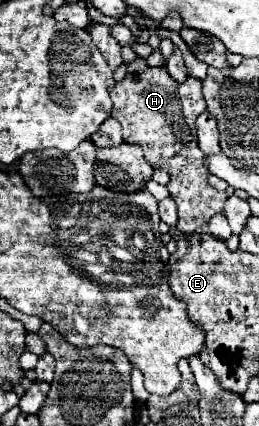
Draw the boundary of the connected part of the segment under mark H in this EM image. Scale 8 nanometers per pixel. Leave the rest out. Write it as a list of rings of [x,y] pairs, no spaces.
[[[145,68],[137,74],[125,74],[125,78],[109,92],[113,100],[111,116],[123,126],[123,140],[139,144],[145,160],[153,168],[167,170],[167,188],[179,208],[177,228],[183,234],[199,232],[213,214],[223,212],[223,202],[227,200],[225,192],[217,192],[207,184],[205,152],[197,144],[195,120],[207,108],[201,82],[187,78],[185,82],[177,84],[171,80],[165,68]]]

